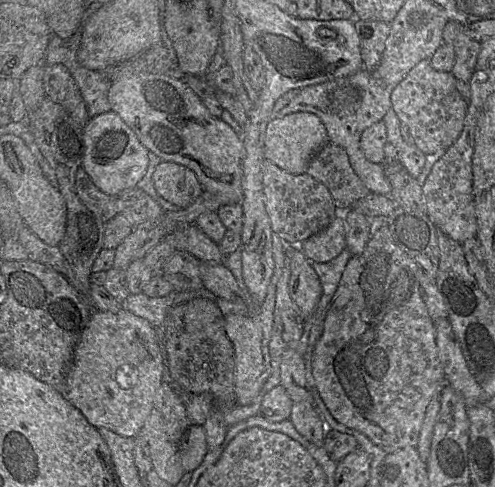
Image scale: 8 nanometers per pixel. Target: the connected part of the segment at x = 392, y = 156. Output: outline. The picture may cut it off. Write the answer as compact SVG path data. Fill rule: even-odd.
M392 108L385 114L382 122L386 127L385 160L398 161L412 177L417 178L424 166L426 155L403 139L401 122Z

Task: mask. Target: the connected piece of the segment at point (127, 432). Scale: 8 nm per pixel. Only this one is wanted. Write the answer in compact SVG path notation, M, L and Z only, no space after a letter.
M125 309L116 313L108 311L96 311L91 314L90 320L83 330L80 340L76 344L73 357L67 373L67 392L65 398L73 404L85 416L87 421L95 428L105 428L125 437L135 438L143 428L154 404L156 393L162 383L163 359L158 345L155 328L144 318L137 316Z

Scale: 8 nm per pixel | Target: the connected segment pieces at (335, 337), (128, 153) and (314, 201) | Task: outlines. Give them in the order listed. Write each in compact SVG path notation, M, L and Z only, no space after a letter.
M372 220L371 236L362 254L352 256L341 276L337 290L330 302L324 321L321 337L317 341L311 358L311 371L315 388L333 418L365 435L387 454L404 447L416 447L426 409L431 400L440 393L445 384L444 370L438 356L436 346L435 324L429 316L427 307L421 297L419 280L424 274L415 259L400 248L390 235L388 226L383 220Z
M110 110L90 118L83 128L83 140L85 151L82 166L102 192L118 196L122 191L136 187L145 175L149 150L117 113Z
M264 159L262 181L265 207L272 231L286 245L299 245L326 228L338 214L342 214L337 209L327 187L307 173L290 174Z

